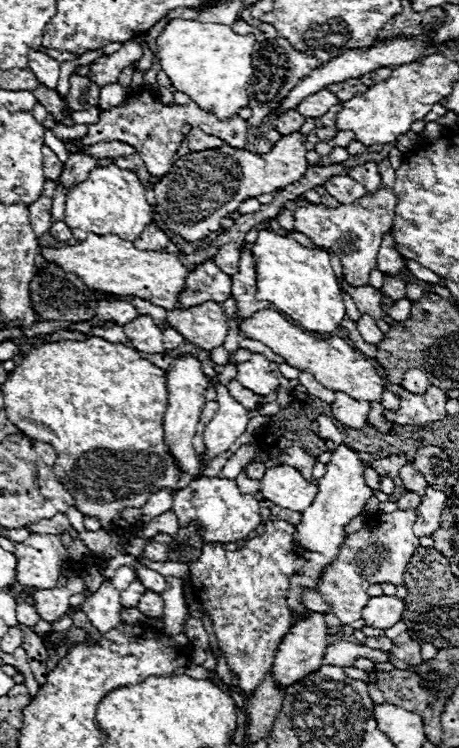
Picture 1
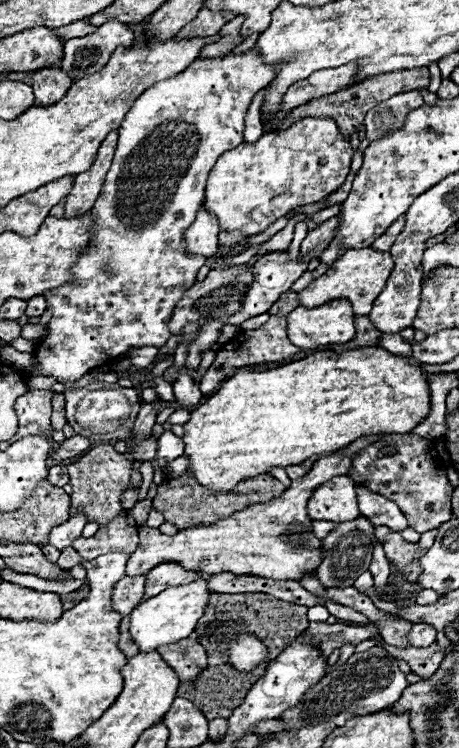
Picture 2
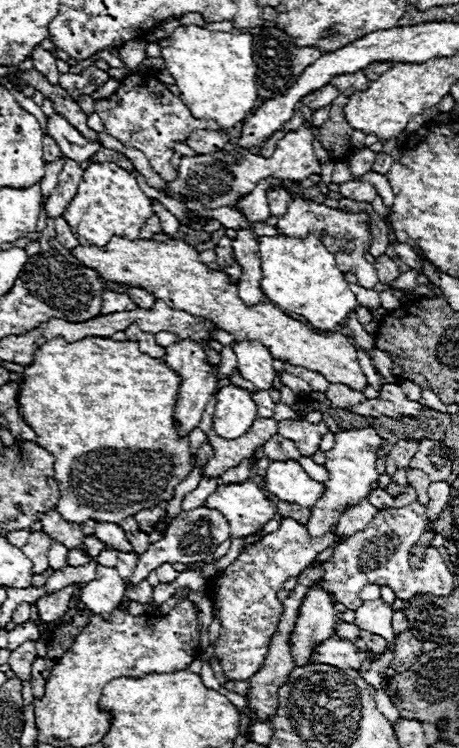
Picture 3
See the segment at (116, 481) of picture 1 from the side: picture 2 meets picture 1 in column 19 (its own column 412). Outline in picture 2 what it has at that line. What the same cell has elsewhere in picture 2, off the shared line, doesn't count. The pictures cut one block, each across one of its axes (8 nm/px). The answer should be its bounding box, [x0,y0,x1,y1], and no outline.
[184,348,430,492]

